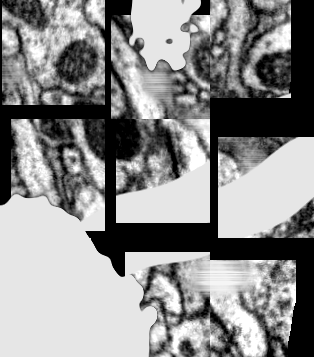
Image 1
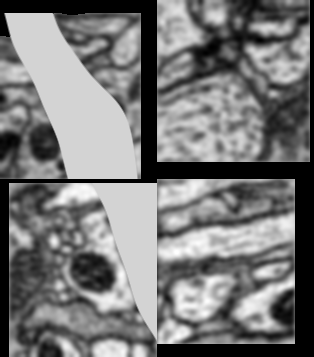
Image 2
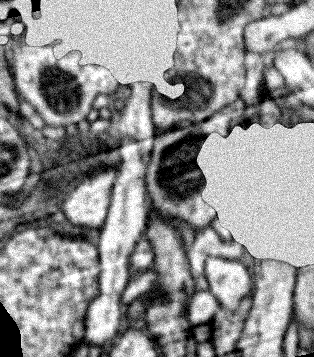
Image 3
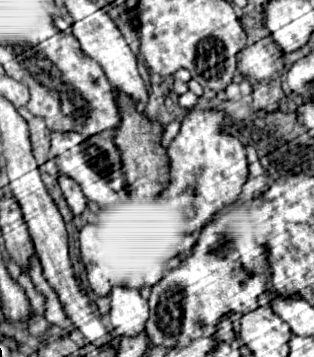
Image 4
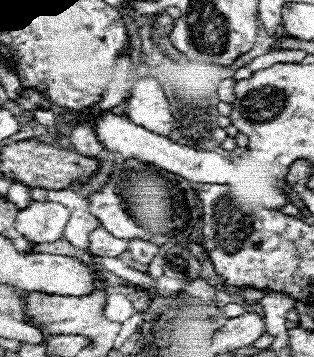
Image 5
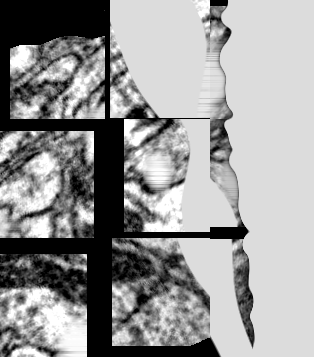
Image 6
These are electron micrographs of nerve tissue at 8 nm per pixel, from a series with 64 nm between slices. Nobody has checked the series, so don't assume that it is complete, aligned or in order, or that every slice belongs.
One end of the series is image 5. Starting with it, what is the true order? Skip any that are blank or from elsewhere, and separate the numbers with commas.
5, 3, 1, 2, 4, 6

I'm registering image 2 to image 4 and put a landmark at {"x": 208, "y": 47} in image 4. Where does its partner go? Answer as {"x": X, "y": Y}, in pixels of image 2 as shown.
{"x": 102, "y": 273}

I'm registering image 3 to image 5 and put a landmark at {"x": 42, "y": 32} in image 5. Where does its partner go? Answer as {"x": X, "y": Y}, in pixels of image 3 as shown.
{"x": 39, "y": 322}

